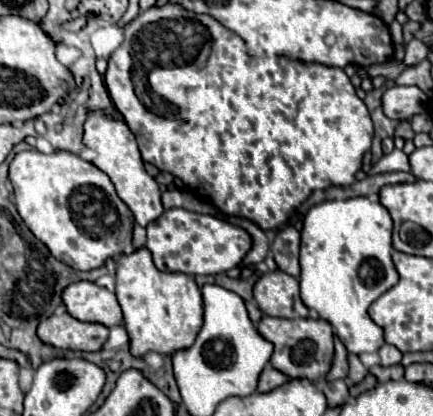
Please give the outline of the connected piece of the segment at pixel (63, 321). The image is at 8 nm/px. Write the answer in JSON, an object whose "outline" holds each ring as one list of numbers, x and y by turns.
{"outline":[[59,313,39,323,37,335,45,345,57,349,99,351,107,341,109,329,101,323,83,323,69,313]]}

